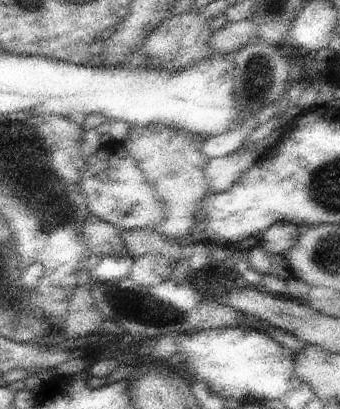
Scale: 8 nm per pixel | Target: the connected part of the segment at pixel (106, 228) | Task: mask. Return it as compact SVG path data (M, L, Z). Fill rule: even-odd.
M95 215L87 216L83 224L83 238L91 253L97 256L125 254L126 248L121 238L120 229L114 224L105 222Z

